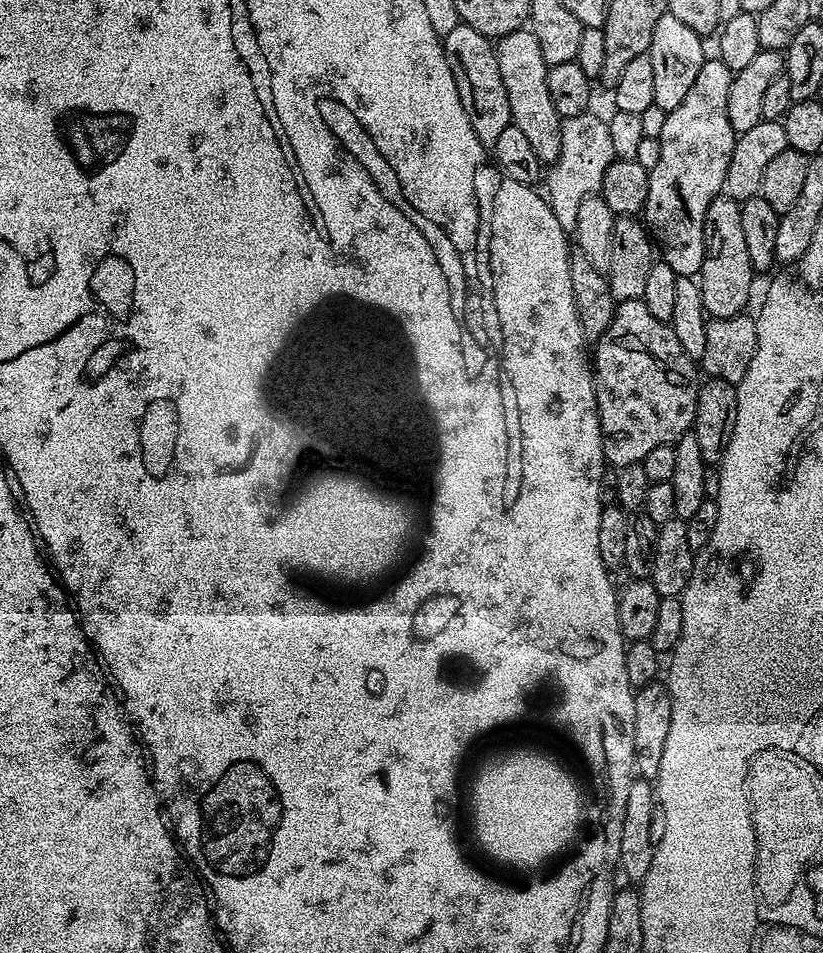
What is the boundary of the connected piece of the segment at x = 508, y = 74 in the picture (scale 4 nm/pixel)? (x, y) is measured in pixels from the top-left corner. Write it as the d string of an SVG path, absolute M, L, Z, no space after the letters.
M525 26L499 37L494 47L498 70L502 70L502 82L506 86L506 98L510 98L511 123L518 126L518 130L522 130L522 135L530 141L541 165L550 166L562 150L562 117L558 110L554 110L550 86L546 86L550 65L542 58L542 46L538 46L538 38L531 27Z

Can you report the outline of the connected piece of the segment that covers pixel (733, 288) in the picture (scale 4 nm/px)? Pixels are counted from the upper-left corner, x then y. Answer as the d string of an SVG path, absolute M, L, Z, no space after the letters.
M723 194L716 196L706 210L704 223L704 261L698 273L705 313L712 318L739 316L748 304L754 273L750 253L746 251L746 233L742 231L741 201Z

